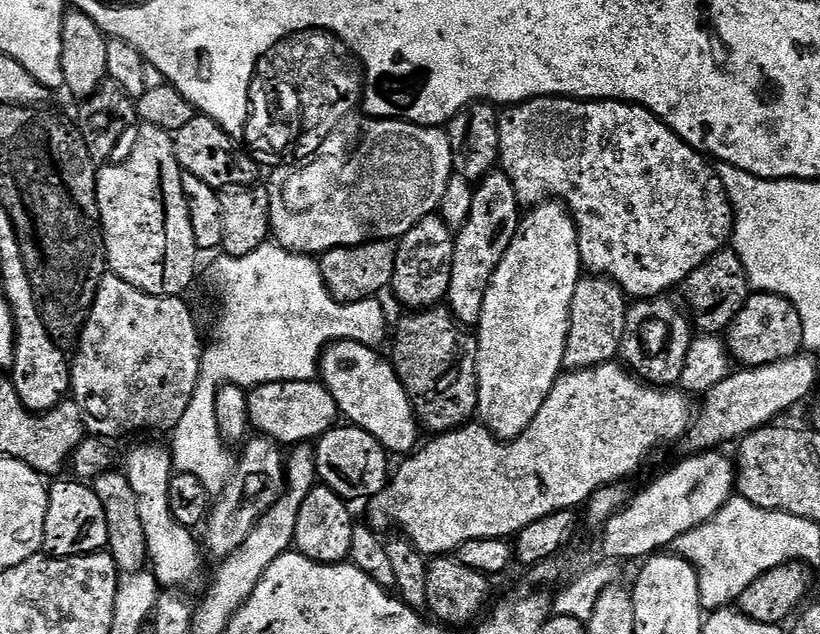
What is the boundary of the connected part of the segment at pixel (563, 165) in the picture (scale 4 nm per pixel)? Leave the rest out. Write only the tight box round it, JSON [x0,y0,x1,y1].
[499,96,732,300]

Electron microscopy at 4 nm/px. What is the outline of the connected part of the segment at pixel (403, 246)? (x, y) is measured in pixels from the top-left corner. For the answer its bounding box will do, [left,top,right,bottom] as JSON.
[390,214,456,310]

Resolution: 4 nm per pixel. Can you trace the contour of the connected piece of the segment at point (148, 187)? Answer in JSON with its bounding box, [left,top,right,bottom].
[96,123,176,296]

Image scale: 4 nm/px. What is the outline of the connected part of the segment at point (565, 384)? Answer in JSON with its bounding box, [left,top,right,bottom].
[367,362,694,558]

